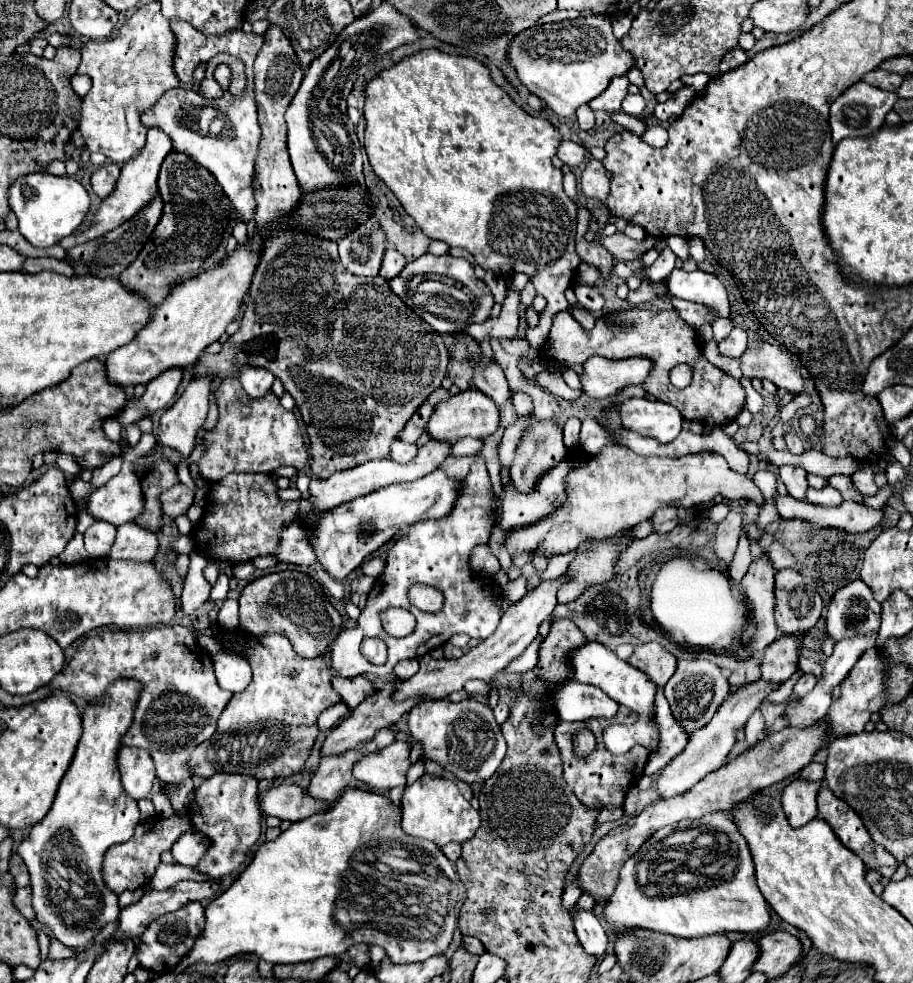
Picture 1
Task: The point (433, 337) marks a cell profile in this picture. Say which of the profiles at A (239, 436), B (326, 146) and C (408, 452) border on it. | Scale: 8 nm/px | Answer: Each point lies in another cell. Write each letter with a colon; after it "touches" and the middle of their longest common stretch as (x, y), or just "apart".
A: touches (307, 445)
B: touches (286, 134)
C: touches (389, 447)

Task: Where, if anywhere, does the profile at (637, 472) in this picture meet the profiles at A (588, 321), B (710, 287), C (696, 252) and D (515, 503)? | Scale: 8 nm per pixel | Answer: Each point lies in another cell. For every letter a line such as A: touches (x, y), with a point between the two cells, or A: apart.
A: apart
B: apart
C: apart
D: touches (559, 504)

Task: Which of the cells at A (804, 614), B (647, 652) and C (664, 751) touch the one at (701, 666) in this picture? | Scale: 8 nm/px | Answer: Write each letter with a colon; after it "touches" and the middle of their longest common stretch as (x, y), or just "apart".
A: apart
B: touches (673, 672)
C: touches (674, 717)

